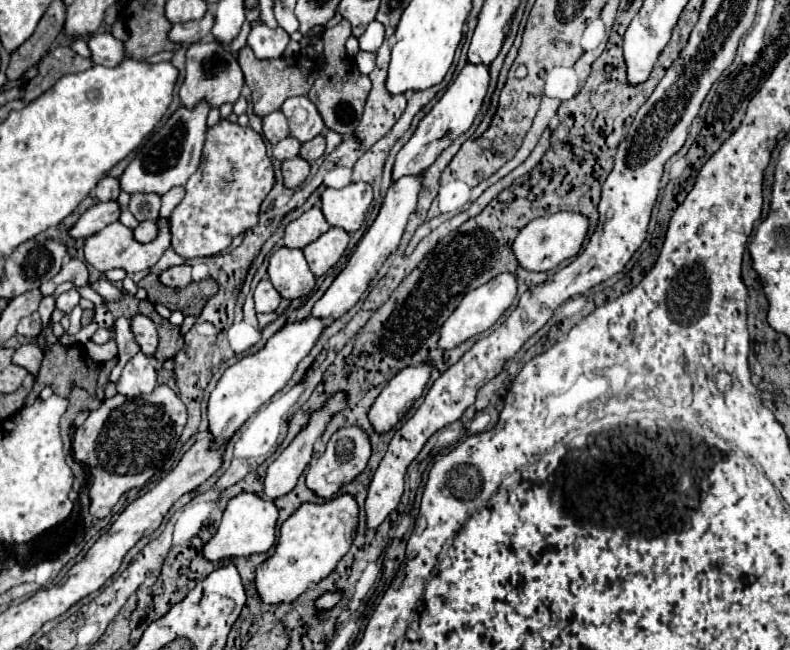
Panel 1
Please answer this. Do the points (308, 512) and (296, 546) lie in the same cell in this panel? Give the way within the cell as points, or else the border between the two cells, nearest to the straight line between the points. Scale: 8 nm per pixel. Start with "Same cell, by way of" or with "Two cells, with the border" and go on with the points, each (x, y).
Same cell, by way of (302, 529)

